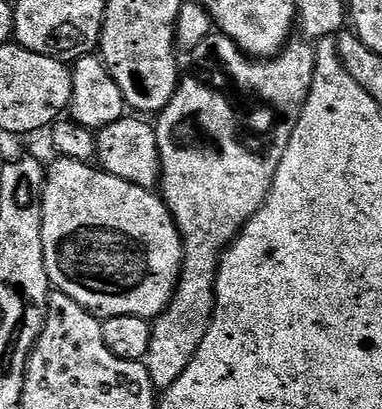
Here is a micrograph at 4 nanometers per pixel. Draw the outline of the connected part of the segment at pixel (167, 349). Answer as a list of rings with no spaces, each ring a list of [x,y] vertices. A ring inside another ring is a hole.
[[[212,32],[207,39],[197,44],[190,51],[191,71],[188,74],[186,71],[185,77],[175,90],[173,100],[169,100],[167,107],[160,110],[157,115],[154,127],[157,144],[159,145],[159,159],[161,160],[158,189],[161,191],[163,202],[169,208],[175,226],[179,229],[179,234],[183,238],[183,272],[175,286],[175,292],[171,296],[171,302],[167,305],[167,309],[158,318],[154,319],[151,328],[149,352],[145,359],[151,382],[157,388],[172,386],[178,380],[181,372],[185,372],[185,368],[189,368],[197,348],[201,348],[201,340],[205,340],[205,332],[209,332],[211,317],[215,314],[215,277],[219,275],[219,263],[223,261],[228,246],[243,231],[243,225],[265,204],[267,193],[270,192],[273,180],[277,176],[281,156],[285,156],[285,148],[289,148],[289,136],[293,136],[293,128],[297,128],[297,120],[305,108],[305,100],[311,91],[313,72],[315,71],[315,48],[316,43],[314,41],[306,42],[305,39],[295,36],[288,41],[286,47],[280,50],[274,58],[256,60],[244,54],[243,49],[233,39],[227,38],[222,32]]]

